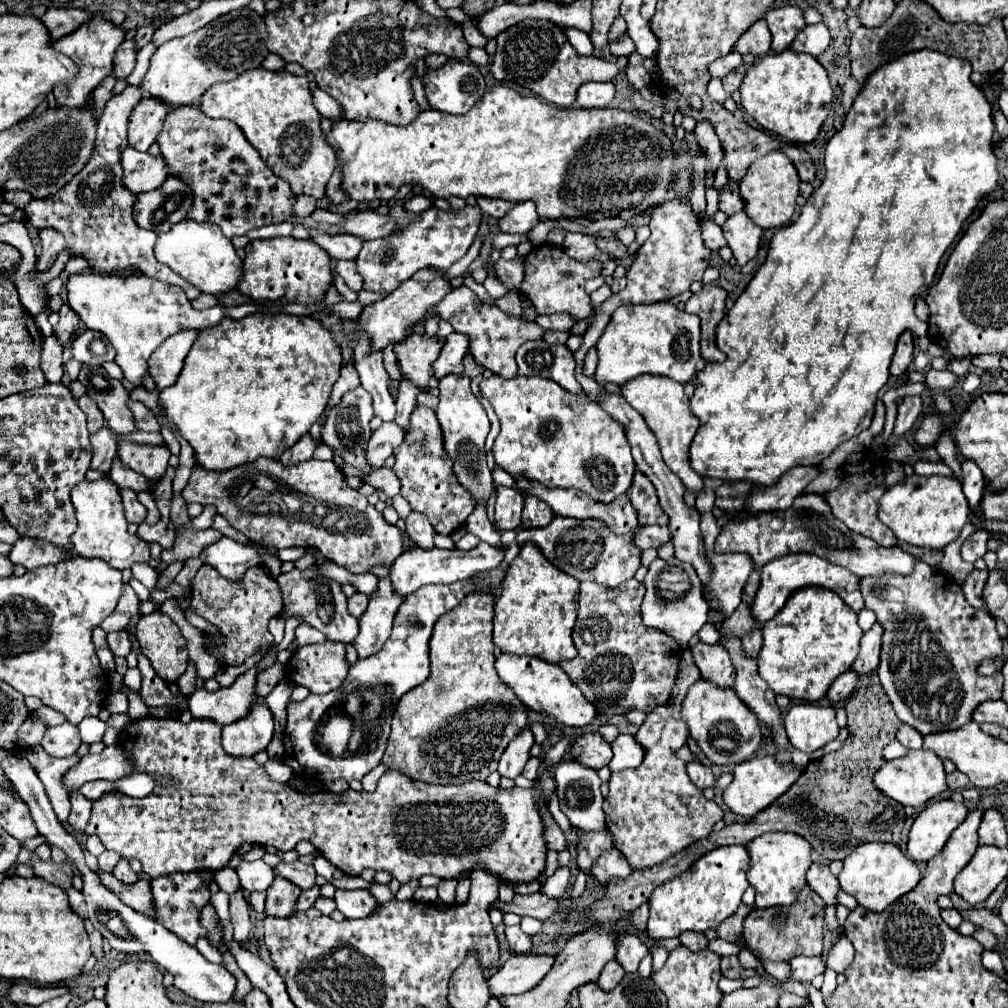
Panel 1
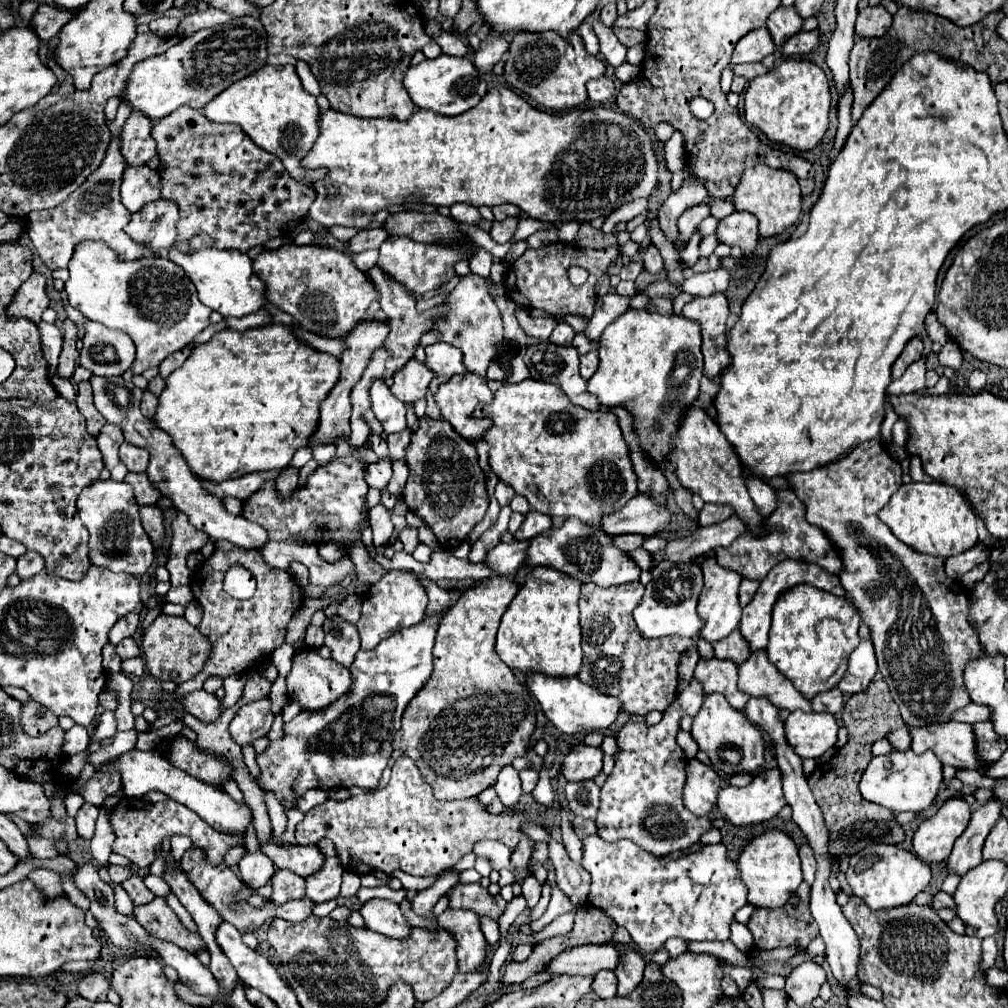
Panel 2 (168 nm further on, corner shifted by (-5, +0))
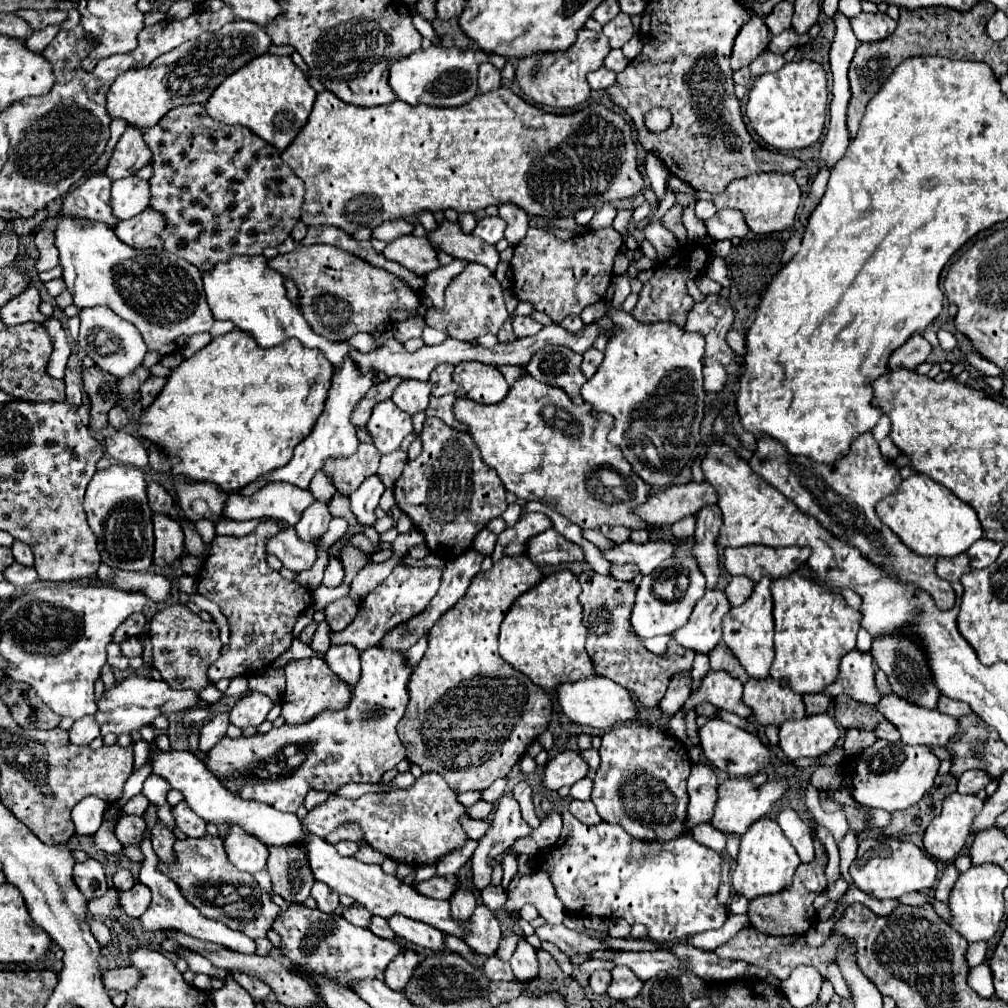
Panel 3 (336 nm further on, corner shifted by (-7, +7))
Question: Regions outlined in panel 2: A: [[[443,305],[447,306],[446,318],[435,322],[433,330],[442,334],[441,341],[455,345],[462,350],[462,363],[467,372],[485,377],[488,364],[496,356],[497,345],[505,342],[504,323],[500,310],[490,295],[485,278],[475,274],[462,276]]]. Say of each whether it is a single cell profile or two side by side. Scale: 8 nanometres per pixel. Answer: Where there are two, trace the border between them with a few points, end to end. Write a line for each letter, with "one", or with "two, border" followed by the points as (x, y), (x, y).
A: one

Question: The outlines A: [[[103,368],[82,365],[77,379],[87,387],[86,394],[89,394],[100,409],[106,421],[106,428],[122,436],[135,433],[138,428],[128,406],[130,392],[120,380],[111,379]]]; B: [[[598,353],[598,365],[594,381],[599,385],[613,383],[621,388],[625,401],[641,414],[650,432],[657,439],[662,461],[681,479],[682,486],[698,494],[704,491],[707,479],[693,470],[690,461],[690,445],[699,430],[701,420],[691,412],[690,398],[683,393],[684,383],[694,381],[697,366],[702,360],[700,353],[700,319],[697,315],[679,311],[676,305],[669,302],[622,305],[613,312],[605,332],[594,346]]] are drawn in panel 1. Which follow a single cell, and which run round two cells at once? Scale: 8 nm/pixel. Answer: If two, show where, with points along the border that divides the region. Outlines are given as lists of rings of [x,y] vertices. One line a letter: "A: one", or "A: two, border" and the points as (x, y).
A: one
B: two, border (681, 384), (661, 375), (646, 374), (639, 375), (620, 387)

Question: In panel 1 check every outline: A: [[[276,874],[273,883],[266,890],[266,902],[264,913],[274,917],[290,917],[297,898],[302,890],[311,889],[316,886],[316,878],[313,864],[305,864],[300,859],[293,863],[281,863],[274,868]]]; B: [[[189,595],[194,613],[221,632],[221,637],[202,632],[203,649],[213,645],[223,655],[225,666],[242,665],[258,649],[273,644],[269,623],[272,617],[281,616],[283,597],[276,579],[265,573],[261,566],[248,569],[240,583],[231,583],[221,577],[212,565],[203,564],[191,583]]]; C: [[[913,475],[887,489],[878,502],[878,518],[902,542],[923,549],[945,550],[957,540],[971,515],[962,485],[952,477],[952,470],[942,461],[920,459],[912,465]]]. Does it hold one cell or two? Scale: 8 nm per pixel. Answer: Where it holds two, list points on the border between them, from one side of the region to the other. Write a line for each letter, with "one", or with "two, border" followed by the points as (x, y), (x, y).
A: two, border (276, 874), (290, 880), (301, 890)
B: one
C: two, border (915, 474), (933, 475), (951, 476)

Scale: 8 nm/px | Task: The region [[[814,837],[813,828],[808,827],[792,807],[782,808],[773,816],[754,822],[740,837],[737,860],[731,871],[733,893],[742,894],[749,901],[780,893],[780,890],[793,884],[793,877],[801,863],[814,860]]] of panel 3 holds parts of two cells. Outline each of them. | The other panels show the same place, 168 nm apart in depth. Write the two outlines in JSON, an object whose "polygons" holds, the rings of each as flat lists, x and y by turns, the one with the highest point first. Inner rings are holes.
{"polygons":[[[792,807,782,808,773,816,778,826,782,829,784,837,790,841,793,849,796,849,801,863,812,862,815,855,813,828,808,827,800,819,800,814]],[[774,816,760,818,740,837,737,860,734,861,731,871,733,893,742,894,749,901,767,894,780,893,780,890,793,884,793,877,800,864,796,849,784,837]]]}

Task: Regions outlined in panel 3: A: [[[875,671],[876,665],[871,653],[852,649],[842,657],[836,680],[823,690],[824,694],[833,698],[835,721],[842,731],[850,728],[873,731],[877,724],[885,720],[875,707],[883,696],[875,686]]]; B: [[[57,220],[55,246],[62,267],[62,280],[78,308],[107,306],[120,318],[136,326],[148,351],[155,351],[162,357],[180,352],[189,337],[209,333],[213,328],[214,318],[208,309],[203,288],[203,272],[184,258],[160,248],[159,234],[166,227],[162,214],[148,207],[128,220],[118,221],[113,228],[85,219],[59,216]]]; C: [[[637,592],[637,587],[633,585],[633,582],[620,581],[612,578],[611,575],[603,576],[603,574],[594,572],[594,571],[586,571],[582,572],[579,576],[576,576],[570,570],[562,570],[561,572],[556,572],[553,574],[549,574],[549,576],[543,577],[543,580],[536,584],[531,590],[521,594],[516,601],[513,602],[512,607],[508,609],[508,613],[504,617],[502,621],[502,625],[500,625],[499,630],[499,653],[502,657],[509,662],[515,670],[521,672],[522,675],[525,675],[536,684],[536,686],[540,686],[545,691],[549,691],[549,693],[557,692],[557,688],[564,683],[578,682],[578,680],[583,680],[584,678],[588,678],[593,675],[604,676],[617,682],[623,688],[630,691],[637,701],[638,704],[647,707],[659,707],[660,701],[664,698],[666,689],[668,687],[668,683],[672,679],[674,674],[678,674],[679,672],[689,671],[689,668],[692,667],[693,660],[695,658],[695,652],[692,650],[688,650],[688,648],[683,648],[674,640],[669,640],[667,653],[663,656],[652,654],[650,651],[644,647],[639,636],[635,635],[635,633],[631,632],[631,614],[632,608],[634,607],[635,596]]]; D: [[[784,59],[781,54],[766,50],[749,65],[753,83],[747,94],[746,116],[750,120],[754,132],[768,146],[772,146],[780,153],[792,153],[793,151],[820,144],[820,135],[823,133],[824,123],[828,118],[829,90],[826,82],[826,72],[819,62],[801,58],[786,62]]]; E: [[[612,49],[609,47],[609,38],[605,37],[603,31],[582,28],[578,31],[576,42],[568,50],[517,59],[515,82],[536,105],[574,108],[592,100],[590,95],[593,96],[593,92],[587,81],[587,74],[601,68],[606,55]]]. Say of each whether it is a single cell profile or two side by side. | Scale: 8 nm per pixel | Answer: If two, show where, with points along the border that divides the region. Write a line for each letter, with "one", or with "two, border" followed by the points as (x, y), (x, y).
A: two, border (833, 699), (837, 695), (844, 694), (874, 706)
B: two, border (113, 228), (113, 232), (121, 241), (133, 247), (159, 248)
C: two, border (577, 576), (581, 623), (586, 631), (584, 647), (595, 674)
D: two, border (787, 62), (777, 70), (762, 73), (753, 79)
E: one

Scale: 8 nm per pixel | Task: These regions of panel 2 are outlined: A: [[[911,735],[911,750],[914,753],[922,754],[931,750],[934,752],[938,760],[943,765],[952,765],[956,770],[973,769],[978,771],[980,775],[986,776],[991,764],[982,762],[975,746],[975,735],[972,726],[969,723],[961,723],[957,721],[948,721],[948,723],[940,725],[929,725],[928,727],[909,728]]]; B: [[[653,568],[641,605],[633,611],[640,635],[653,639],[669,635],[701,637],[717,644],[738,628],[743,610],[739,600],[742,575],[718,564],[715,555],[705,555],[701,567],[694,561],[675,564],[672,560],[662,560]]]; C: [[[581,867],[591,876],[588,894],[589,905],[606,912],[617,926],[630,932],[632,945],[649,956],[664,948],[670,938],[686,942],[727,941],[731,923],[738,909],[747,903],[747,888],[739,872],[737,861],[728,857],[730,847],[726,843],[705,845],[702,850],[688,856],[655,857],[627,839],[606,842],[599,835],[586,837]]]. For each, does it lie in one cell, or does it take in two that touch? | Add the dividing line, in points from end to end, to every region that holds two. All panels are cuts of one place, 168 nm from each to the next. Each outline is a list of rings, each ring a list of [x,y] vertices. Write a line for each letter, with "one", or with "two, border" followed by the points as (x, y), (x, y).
A: one
B: two, border (701, 567), (703, 585), (696, 605), (697, 614), (703, 622), (698, 631), (700, 636)
C: one

